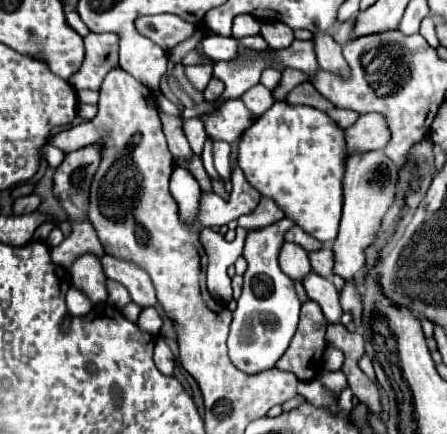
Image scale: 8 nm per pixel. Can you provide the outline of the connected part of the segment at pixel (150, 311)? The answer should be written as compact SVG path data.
M146 307L142 309L140 313L140 319L138 319L138 327L150 335L158 335L160 327L162 327L162 319L158 315L158 311L154 307Z

